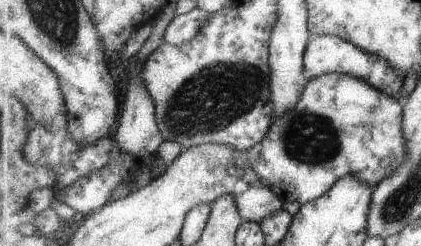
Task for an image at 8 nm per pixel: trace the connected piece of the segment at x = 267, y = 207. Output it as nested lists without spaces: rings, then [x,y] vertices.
[[[253,187],[235,196],[244,221],[261,223],[264,218],[283,208],[283,201],[269,187]]]

